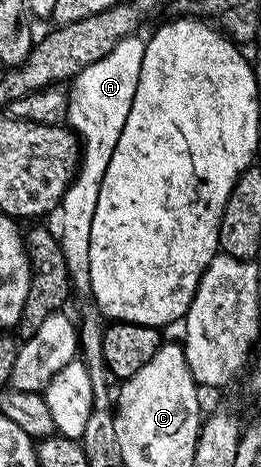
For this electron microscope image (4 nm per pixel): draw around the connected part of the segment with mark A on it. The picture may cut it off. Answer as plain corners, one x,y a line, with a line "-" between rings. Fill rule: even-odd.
139,36
121,40
107,56
101,56
97,64
89,64
73,79
69,90
69,105
65,115
70,129
81,143
79,169
71,179
71,187
65,192
59,214
57,237
72,287
86,291
89,280
89,231
93,228
93,211
97,208
97,195
101,193
101,180
105,180
105,168
113,160
113,148
121,140
121,128
129,120
129,108
133,108
133,96
137,92
137,80
141,76
141,60
145,56
145,42

